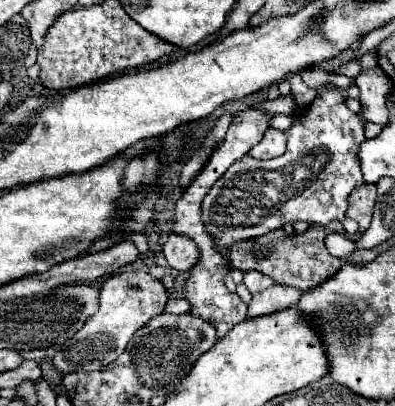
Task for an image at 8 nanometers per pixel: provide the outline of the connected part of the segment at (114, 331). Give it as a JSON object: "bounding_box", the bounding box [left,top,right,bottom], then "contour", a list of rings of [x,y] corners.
{"bounding_box":[54,270,168,374],"contour":[[[126,270],[126,272],[116,272],[112,274],[102,290],[100,290],[100,310],[90,318],[78,334],[70,338],[70,346],[62,348],[54,356],[54,366],[68,374],[68,372],[78,372],[78,370],[100,370],[108,364],[112,364],[126,348],[130,338],[134,336],[136,330],[146,326],[154,316],[164,314],[164,306],[168,302],[168,292],[164,284],[154,278],[148,272],[142,270]]]}

